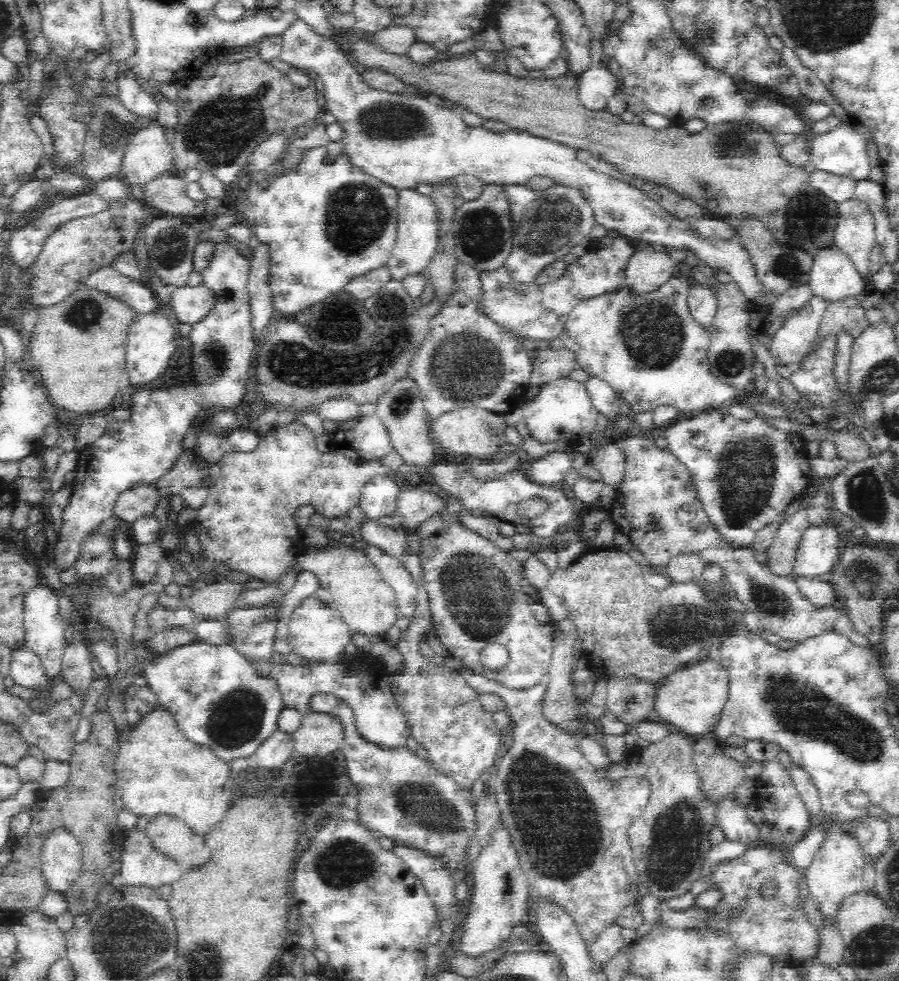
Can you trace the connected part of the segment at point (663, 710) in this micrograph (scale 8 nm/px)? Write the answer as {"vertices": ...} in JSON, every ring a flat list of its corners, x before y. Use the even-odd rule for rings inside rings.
{"vertices":[[706,657,670,674,657,689,654,718,668,724,675,732,696,737,710,733,719,724,729,698,731,680,719,660]]}

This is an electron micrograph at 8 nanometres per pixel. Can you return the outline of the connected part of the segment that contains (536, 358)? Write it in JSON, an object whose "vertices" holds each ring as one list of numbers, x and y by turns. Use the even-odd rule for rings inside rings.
{"vertices":[[554,346,533,353,533,369,526,381,526,388,540,388,559,378,566,378,578,367,575,358,570,351]]}

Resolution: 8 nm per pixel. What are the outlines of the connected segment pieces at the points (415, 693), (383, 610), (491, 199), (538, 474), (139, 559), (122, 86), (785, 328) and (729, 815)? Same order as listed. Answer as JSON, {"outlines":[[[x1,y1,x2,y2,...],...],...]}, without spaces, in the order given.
{"outlines":[[[368,520,361,525,360,532,362,538,366,540,369,545,376,546,383,550,386,554,393,556,396,560,402,563,402,566,409,572,412,580,417,584,417,607,414,616,408,620,408,626,402,631,401,637,396,642,395,646,404,656,406,661,406,668,400,675,390,676,390,690,395,695,395,700,399,704,399,709,407,722,411,726,412,736,415,740,422,744,426,751,428,751,428,759,442,771,444,775,448,775,454,779,454,782,463,787,472,787,476,779,483,778,487,775,487,769,491,768,497,759,497,749,500,744,500,736,502,732,493,720,493,714,487,712,483,708,481,695,474,690,472,686,468,685,467,679,459,671,450,670,445,664,439,666,433,663,430,658,425,658,420,653,420,642,424,640,424,635,433,630,432,615,429,609,429,598,422,583,422,569,418,555,412,554,406,541,407,533,402,528,386,528,382,526,379,521]],[[343,543,314,549,305,555,294,557,292,562,289,562,287,570,283,572,282,578,287,572,297,575,302,571,313,572,320,588,334,596,340,610,339,617,352,633,365,634,369,637,376,634,384,636,399,617,392,587,381,577,379,570,364,550,352,550]],[[484,185,478,198,457,208,453,220,456,256,460,263,476,268,480,273,492,273,505,266,513,250,514,233,511,200,504,185]],[[556,450,547,454,544,458,533,462,530,472,526,474,530,480,534,480,538,485,559,486,562,485,564,477,570,472,570,469,573,468,572,464,574,464,574,458,576,458,576,456,574,456,573,450]],[[160,543,136,545,132,556,133,582,137,587,152,582,160,569,160,564,167,560]],[[119,71,116,73,115,80,118,82,119,103,131,111,136,116,146,116,156,118,158,103,156,98,150,94,148,88,143,88,136,83,134,76]],[[812,292,807,301,796,309,796,314,786,318,778,327,768,347,776,365,787,365,804,359,819,336,828,303,824,295]],[[728,796,720,802,715,812,715,826,718,826,726,842,753,846,765,836,754,826,745,812,746,806,738,806,733,798]]]}

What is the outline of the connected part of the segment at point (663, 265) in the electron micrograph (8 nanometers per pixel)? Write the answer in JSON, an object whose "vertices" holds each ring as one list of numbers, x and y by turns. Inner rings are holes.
{"vertices":[[649,246,630,257,625,279,634,291,654,291,674,277,678,262,663,248]]}

